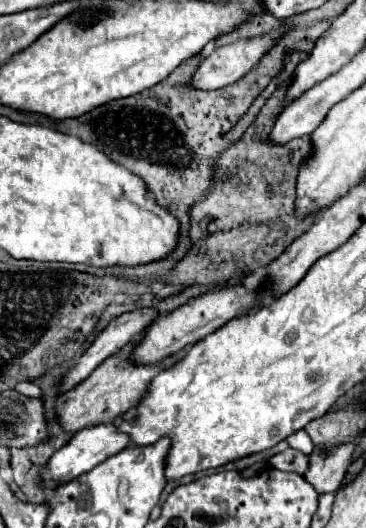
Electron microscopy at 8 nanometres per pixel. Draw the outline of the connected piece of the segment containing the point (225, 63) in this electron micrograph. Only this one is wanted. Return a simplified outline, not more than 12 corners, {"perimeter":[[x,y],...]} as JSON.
{"perimeter":[[282,28],[214,48],[192,84],[218,90],[258,64]]}

